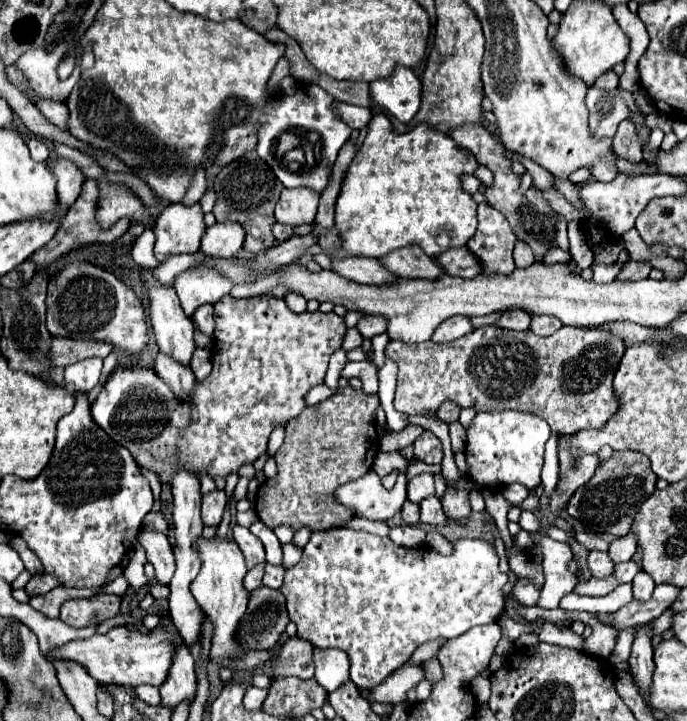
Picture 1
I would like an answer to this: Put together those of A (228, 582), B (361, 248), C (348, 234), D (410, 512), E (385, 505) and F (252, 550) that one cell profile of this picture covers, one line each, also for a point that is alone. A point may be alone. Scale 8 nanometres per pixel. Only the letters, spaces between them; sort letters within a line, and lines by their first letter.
A
B C
D
E
F

